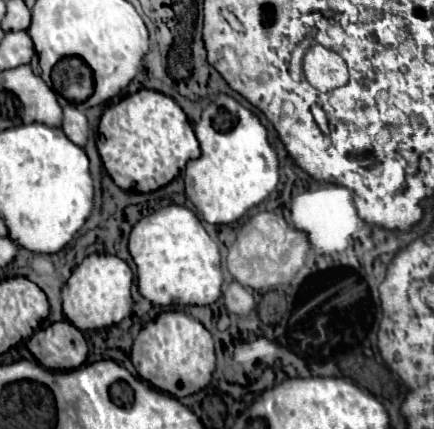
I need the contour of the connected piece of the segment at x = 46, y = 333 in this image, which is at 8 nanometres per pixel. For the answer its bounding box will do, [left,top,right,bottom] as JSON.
[28,320,88,370]

